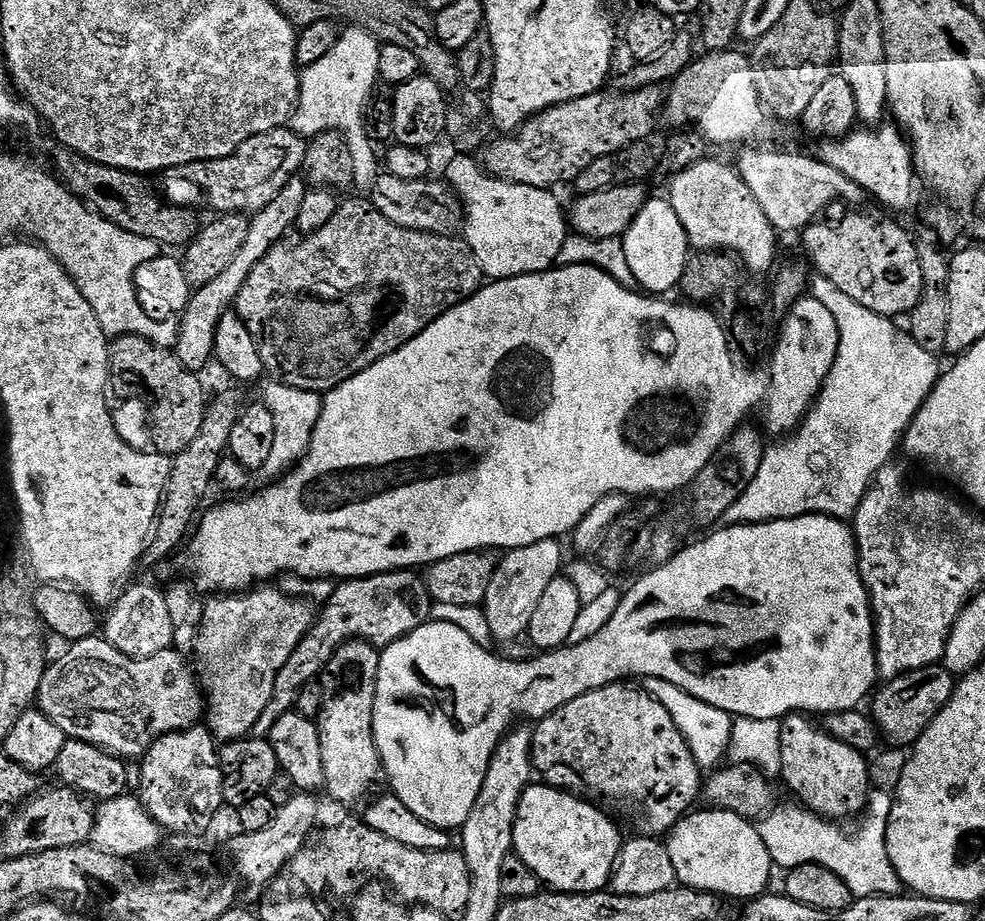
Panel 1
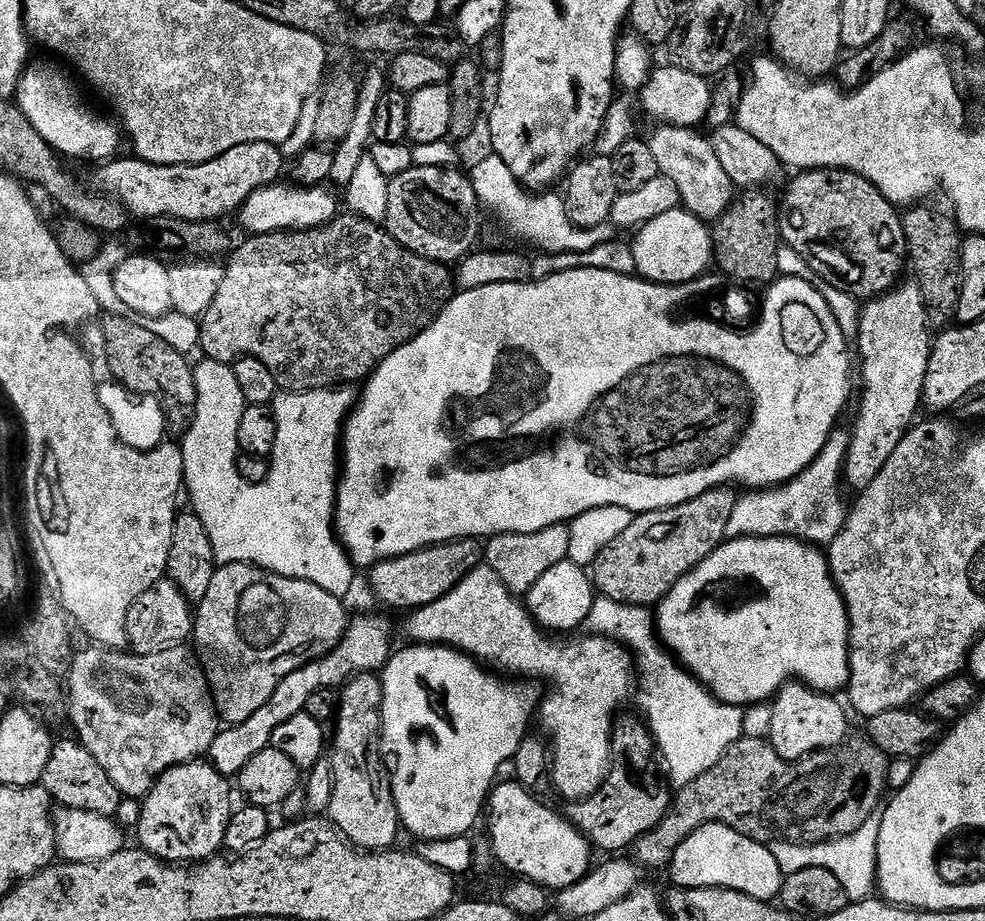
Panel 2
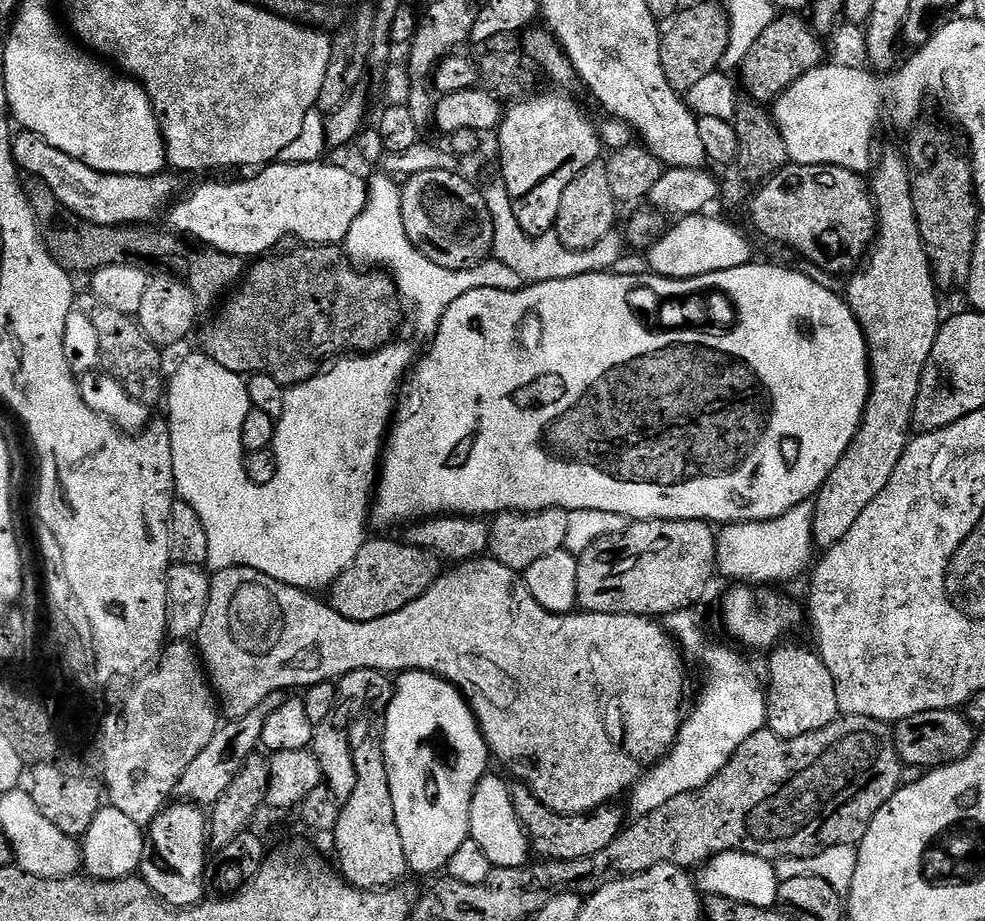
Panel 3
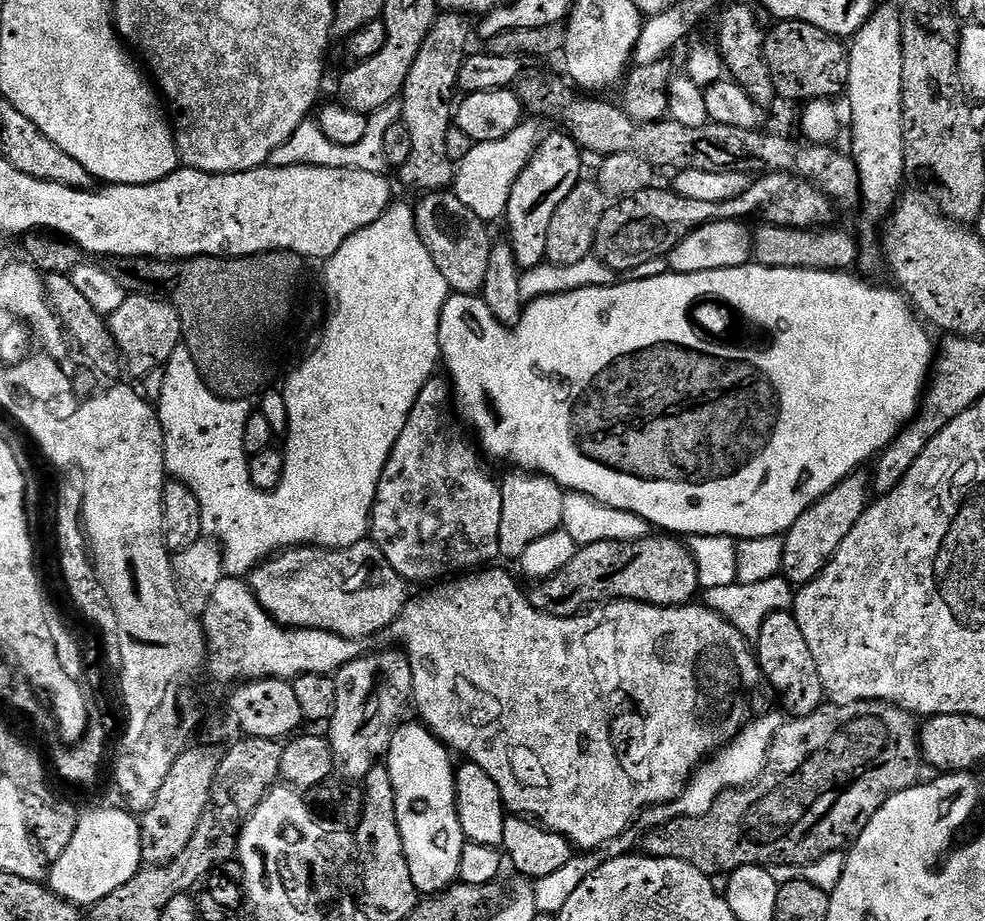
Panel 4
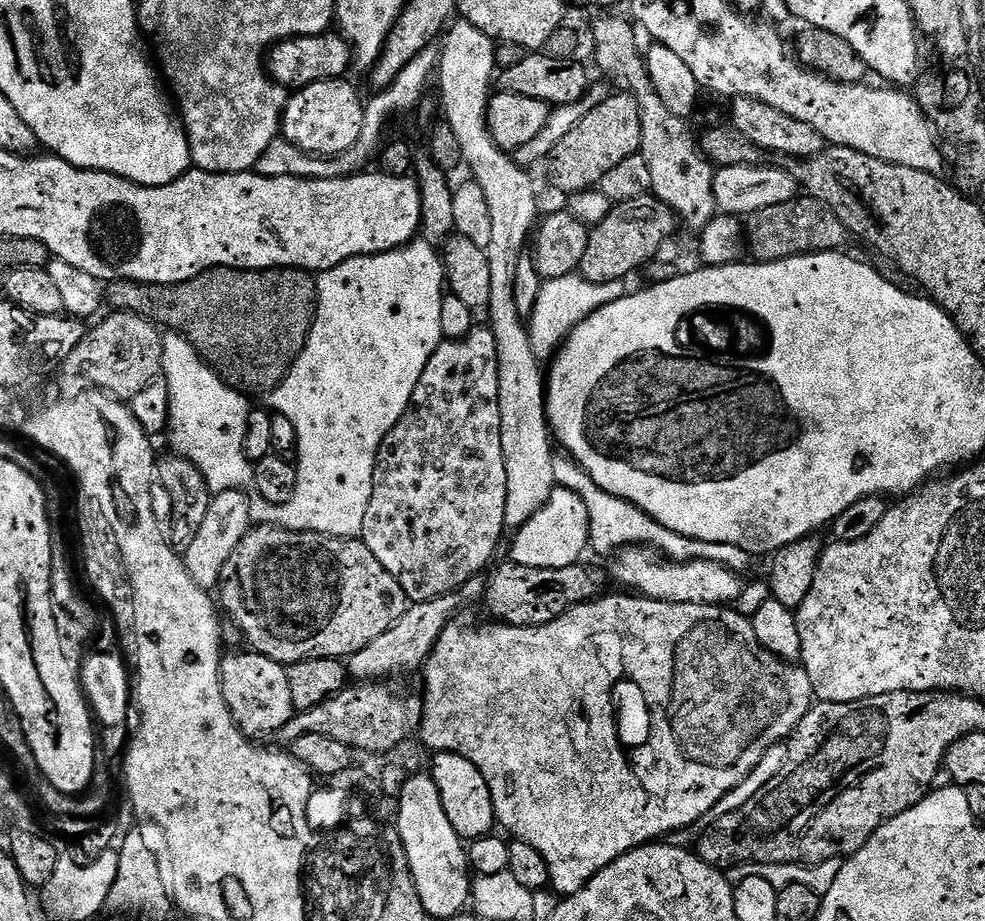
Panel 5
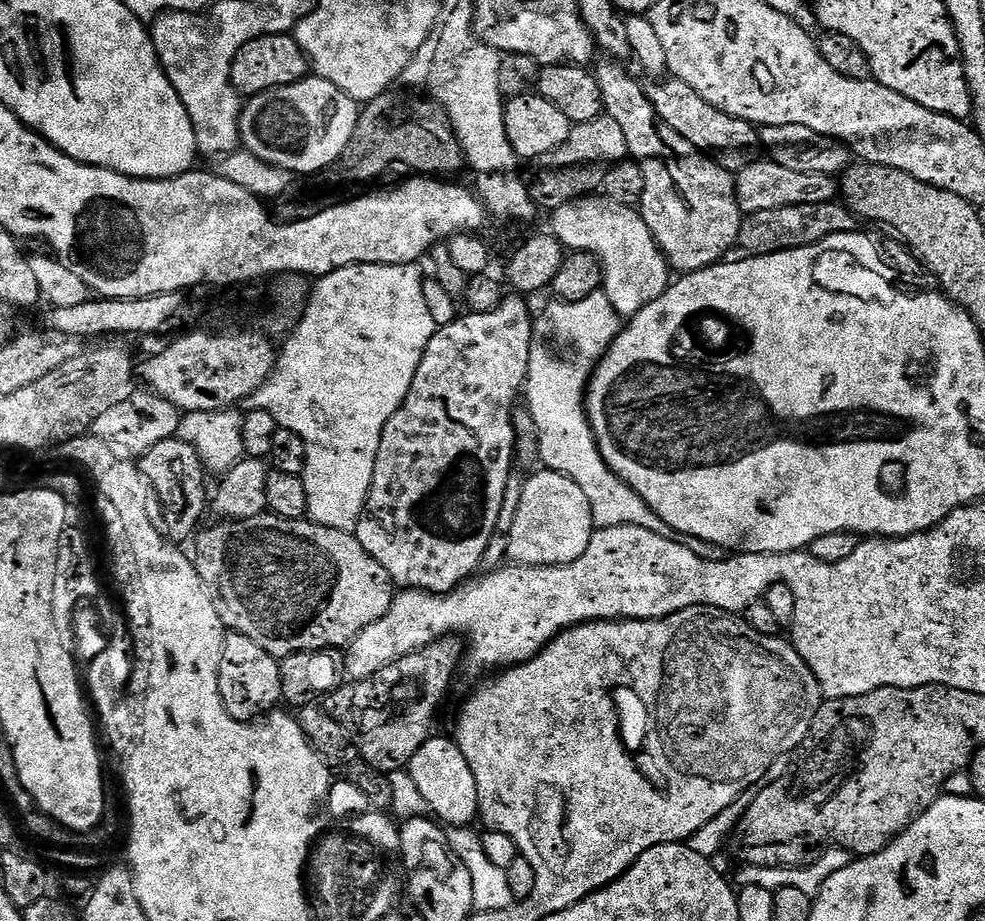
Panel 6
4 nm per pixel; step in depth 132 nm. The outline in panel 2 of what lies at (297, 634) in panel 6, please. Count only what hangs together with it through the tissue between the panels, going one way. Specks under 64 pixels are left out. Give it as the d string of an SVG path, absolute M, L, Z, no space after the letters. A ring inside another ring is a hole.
M476 538L452 540L449 544L435 544L374 565L370 569L372 592L382 603L389 604L392 608L408 608L407 610L424 608L430 602L438 602L438 598L450 594L450 590L454 590L454 586L458 586L458 582L462 582L466 574L481 567L485 560L485 549Z

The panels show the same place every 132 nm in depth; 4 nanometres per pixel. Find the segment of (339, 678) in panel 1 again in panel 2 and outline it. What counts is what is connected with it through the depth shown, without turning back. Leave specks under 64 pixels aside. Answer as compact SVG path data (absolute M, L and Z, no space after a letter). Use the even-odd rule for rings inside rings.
M363 672L361 676L356 676L353 680L349 680L343 688L338 692L338 707L336 709L336 715L334 717L334 729L336 728L336 737L331 737L330 740L330 763L332 765L332 777L334 778L334 794L330 798L330 806L328 807L326 816L327 819L332 821L332 825L340 831L340 835L348 841L349 844L355 846L357 849L366 852L383 852L391 849L392 844L396 840L396 835L401 835L402 825L400 823L400 815L396 809L396 803L394 802L394 794L392 793L392 782L386 771L386 765L382 759L382 729L384 723L382 722L382 714L380 708L384 704L384 681L377 673Z

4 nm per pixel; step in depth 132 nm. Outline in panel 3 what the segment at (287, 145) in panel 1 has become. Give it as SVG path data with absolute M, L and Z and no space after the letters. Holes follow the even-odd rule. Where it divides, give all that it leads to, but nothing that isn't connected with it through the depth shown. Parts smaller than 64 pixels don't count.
M20 130L15 133L12 157L16 159L16 166L21 173L33 180L46 182L62 206L66 206L78 218L98 226L119 228L141 225L147 221L144 220L147 216L154 215L164 203L167 205L177 195L175 175L131 176L99 172L78 158L70 158L70 154L62 154L62 150L50 146L46 138L33 132Z

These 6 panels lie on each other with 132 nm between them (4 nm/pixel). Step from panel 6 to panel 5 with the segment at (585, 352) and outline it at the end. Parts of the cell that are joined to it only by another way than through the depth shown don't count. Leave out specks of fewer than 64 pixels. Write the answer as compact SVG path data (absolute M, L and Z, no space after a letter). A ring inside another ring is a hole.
M575 272L563 278L543 281L534 304L534 310L527 319L528 337L531 349L542 362L549 361L555 357L560 345L586 317L597 312L604 305L620 298L619 280L614 283L592 283ZM567 455L556 456L554 478L559 487L578 494L578 498L582 498L582 502L586 504L588 542L591 551L615 554L625 548L643 546L653 553L659 554L663 559L678 564L684 564L688 560L709 560L726 566L731 572L741 574L747 574L752 568L754 557L751 552L742 550L738 546L730 546L722 542L711 544L671 532L666 526L662 526L657 520L650 518L641 508L636 508L630 502L599 488L594 482L594 478L590 478L590 474L586 474L586 470L582 470L580 465Z

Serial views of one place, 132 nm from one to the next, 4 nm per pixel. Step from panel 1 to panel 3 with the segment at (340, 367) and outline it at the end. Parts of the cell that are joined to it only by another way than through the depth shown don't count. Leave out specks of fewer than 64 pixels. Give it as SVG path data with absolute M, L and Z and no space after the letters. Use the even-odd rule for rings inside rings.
M337 245L296 247L300 248L289 256L268 254L257 259L253 263L256 265L245 271L242 283L232 294L236 296L229 295L219 305L220 313L205 326L200 336L202 351L218 366L241 374L261 372L274 378L274 382L291 386L317 376L322 366L329 363L328 356L344 358L349 354L379 352L385 344L393 343L392 335L400 320L402 324L402 304L387 272L361 270Z

